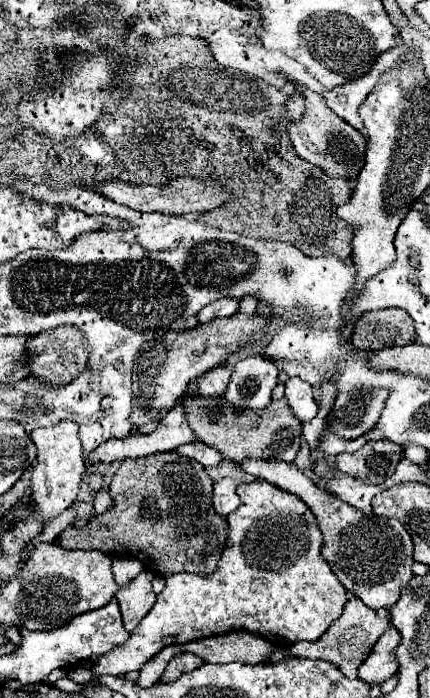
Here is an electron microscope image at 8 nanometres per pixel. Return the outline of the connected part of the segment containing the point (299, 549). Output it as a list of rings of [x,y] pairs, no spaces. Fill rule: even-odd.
[[[265,480],[241,484],[237,494],[241,504],[227,516],[227,548],[213,574],[197,576],[181,572],[169,576],[159,596],[151,590],[155,576],[137,576],[129,588],[121,588],[115,594],[125,630],[131,632],[139,626],[125,644],[97,660],[93,666],[95,674],[119,676],[141,670],[145,662],[169,644],[185,644],[237,630],[249,630],[277,648],[289,648],[301,640],[313,642],[321,638],[331,622],[341,616],[347,604],[347,590],[319,552],[323,536],[311,510],[297,496]]]

